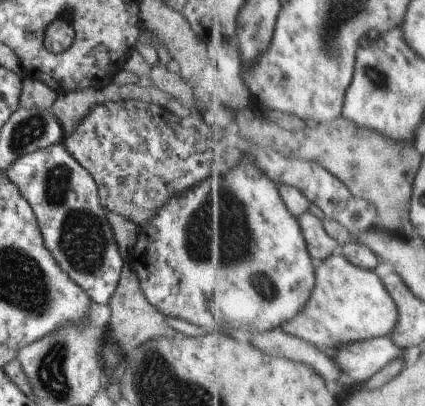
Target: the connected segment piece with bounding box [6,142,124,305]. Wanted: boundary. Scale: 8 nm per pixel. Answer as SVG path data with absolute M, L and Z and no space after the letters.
M60 142L16 159L6 176L32 207L46 248L60 268L92 301L108 305L124 262L92 175Z

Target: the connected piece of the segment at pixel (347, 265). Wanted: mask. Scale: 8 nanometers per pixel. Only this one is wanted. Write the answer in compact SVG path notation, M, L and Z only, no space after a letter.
M342 251L317 264L318 288L307 308L283 327L294 336L330 351L351 342L390 336L398 328L398 303L376 272L356 266Z

